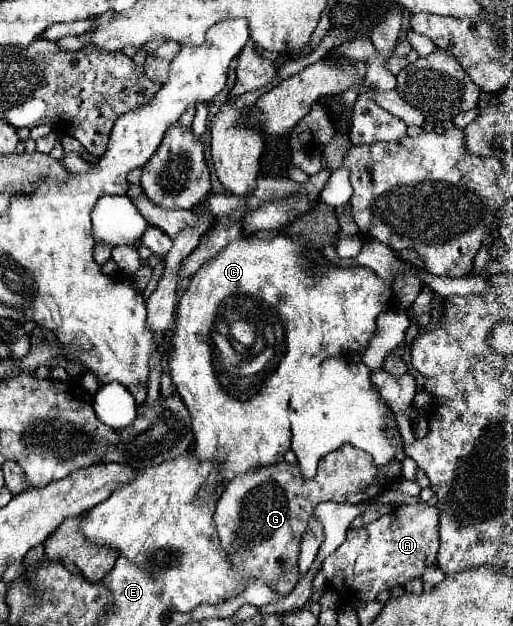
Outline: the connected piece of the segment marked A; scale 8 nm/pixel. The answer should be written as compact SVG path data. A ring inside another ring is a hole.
M417 503L397 507L365 527L349 529L343 545L331 553L321 567L329 589L337 591L347 605L359 609L361 605L375 601L381 591L389 591L397 585L405 585L415 577L421 577L427 567L435 565L437 559L437 521L437 507Z

